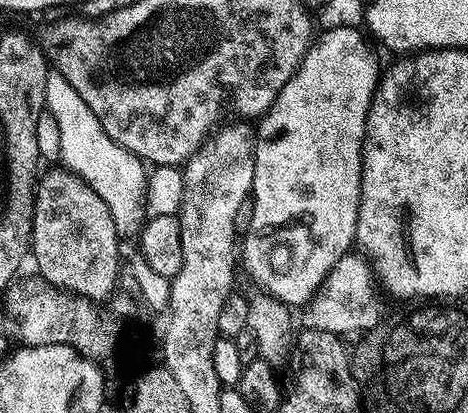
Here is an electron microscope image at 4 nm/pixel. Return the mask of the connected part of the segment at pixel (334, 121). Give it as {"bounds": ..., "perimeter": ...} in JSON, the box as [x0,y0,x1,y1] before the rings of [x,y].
{"bounds":[241,27,381,305],"perimeter":[[[338,27],[332,31],[324,30],[323,36],[316,38],[305,53],[301,65],[293,73],[293,77],[277,93],[273,105],[258,120],[259,132],[255,131],[253,183],[250,191],[249,206],[253,209],[252,225],[247,234],[241,239],[241,267],[247,270],[247,275],[259,286],[260,292],[272,295],[288,305],[306,305],[318,294],[327,275],[341,261],[343,255],[348,254],[356,246],[357,217],[359,216],[359,202],[361,201],[361,177],[363,176],[363,138],[367,132],[367,114],[371,108],[371,98],[375,96],[375,88],[381,78],[381,67],[375,61],[375,55],[367,48],[363,40],[364,32],[358,27]]]}

